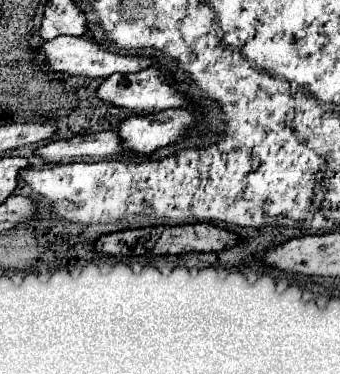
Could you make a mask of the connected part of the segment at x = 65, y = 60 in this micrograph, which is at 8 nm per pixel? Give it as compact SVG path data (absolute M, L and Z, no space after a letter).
M56 37L52 41L44 41L38 49L40 55L44 55L44 63L54 73L64 75L86 75L86 77L108 77L112 73L136 73L146 67L150 67L150 59L142 57L130 57L130 55L118 55L100 49L96 43L84 39L84 37Z

